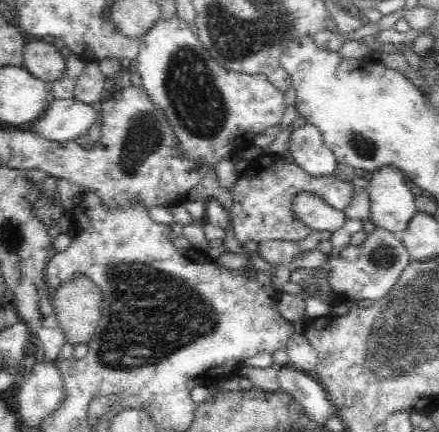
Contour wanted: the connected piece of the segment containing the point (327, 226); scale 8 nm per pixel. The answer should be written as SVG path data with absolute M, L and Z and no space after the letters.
M299 193L290 201L290 208L295 217L315 231L337 231L346 220L344 212L326 204L321 197L313 193Z

